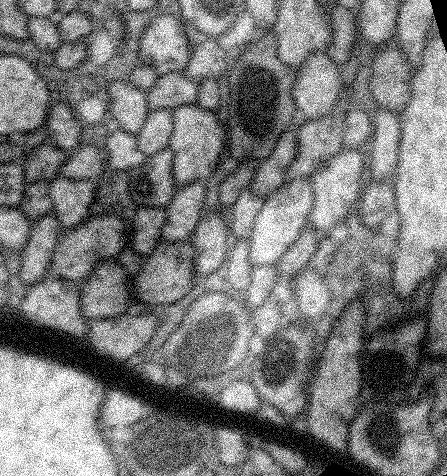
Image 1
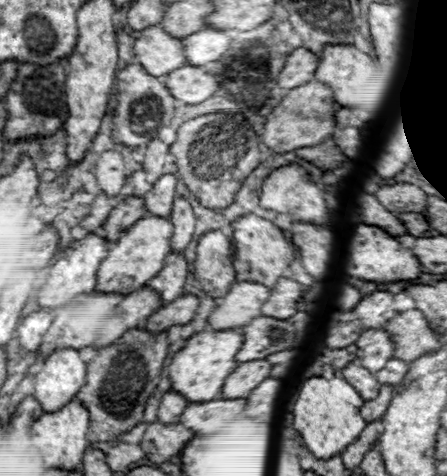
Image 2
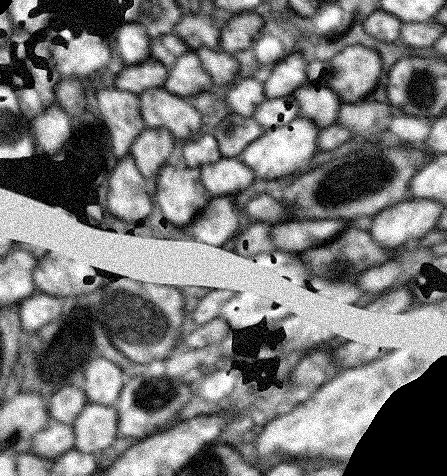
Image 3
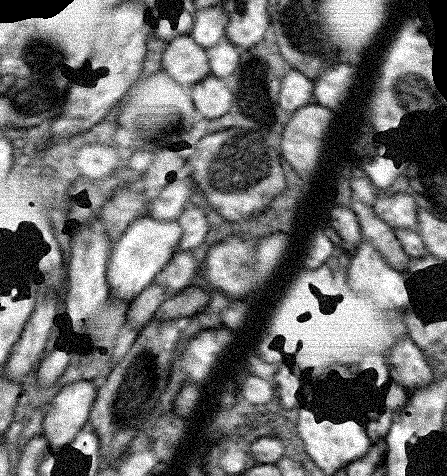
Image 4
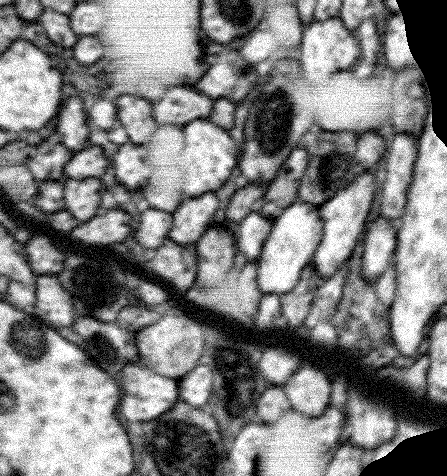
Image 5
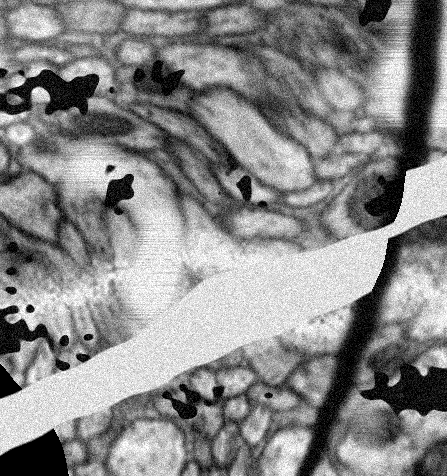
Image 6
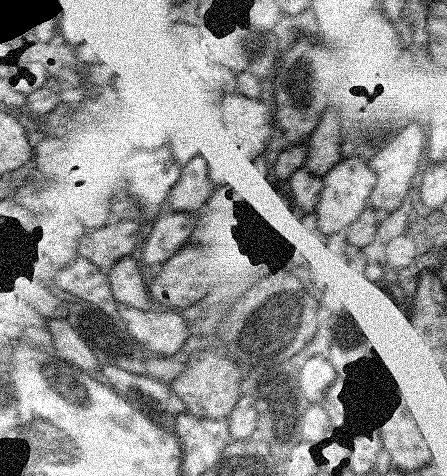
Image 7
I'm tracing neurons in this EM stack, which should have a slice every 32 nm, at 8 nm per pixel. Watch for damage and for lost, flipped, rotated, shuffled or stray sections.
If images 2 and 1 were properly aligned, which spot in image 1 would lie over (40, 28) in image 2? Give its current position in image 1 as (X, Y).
(384, 443)

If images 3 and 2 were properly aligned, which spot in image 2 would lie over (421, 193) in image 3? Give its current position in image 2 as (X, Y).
(70, 404)

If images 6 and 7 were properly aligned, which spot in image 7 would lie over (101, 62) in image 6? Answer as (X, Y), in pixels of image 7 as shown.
(394, 51)

